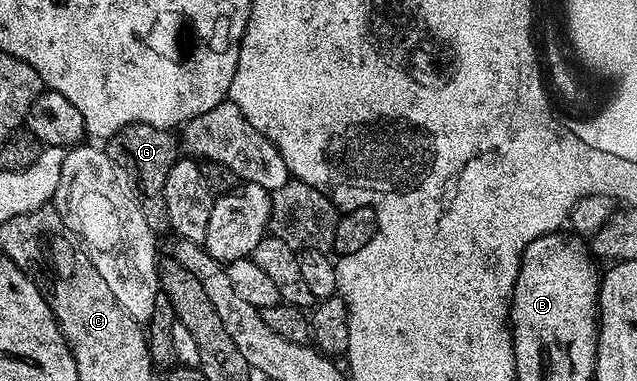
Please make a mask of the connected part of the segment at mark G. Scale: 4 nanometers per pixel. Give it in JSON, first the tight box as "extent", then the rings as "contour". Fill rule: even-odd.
{"extent":[104,124,180,235],"contour":[[[128,124],[120,128],[114,136],[107,138],[104,150],[108,158],[120,161],[134,199],[152,232],[157,235],[162,235],[164,231],[166,233],[171,225],[166,211],[164,189],[166,176],[180,157],[177,136],[171,130],[150,127],[149,124]]]}

